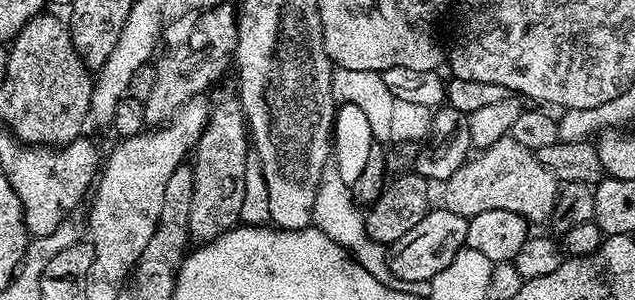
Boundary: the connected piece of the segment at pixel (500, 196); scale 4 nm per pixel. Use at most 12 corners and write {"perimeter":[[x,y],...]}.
{"perimeter":[[507,136],[441,183],[467,220],[516,212],[546,224],[560,183]]}

